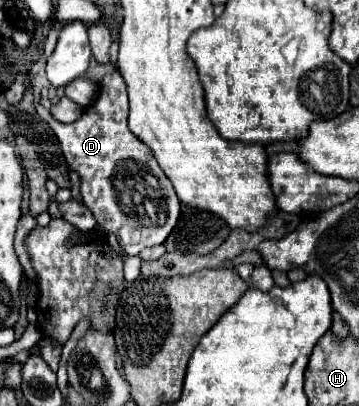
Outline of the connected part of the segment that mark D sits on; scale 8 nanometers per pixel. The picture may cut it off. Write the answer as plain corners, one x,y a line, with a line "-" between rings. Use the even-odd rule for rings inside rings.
117,70
105,74
99,96
89,104
81,118
71,124
47,118
61,142
63,156
79,174
81,196
99,226
115,234
127,254
139,254
147,246
163,244
179,220
179,198
169,178
159,168
153,152
127,128
127,90
-
123,190
123,204
119,194

